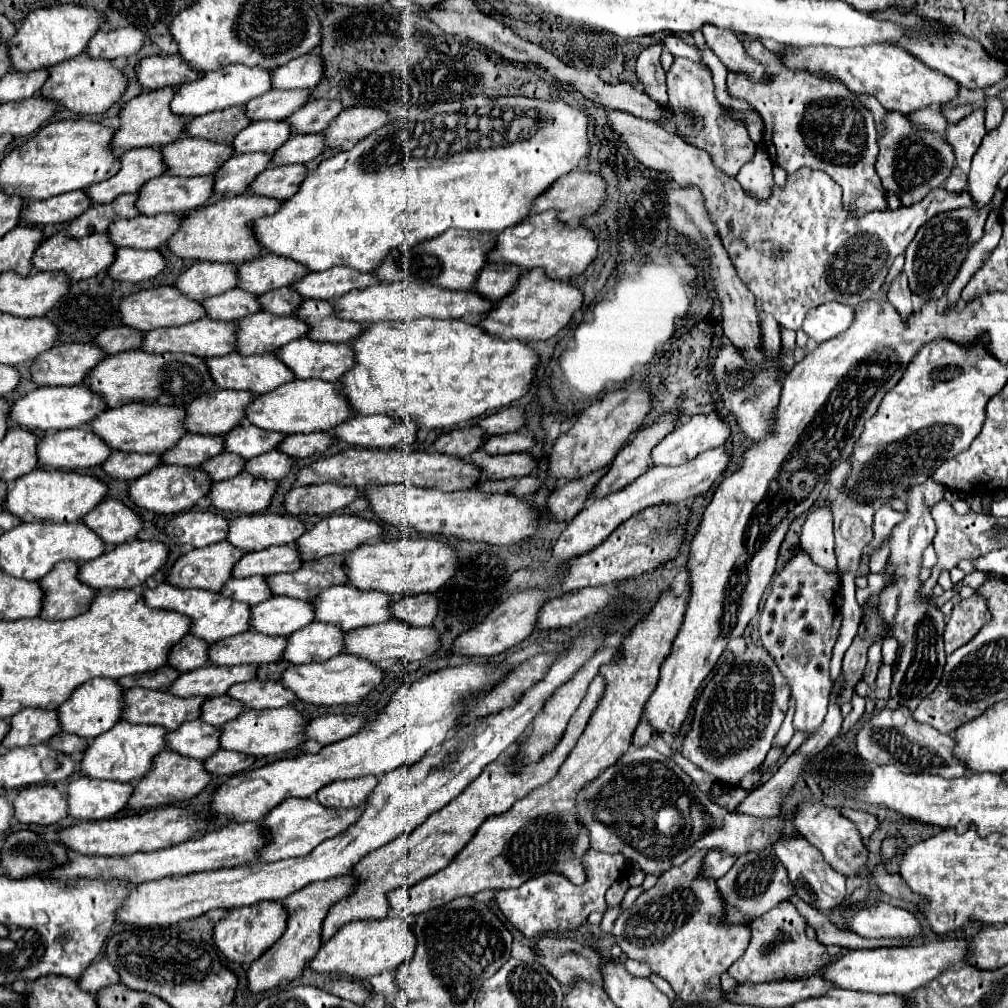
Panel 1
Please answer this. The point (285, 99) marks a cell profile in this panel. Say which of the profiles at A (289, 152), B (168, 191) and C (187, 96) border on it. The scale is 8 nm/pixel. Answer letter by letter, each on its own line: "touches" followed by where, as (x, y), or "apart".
A: apart
B: apart
C: touches (258, 96)

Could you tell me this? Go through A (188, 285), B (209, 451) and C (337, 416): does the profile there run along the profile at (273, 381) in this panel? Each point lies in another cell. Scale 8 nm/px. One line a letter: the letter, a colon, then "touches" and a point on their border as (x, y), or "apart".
A: apart
B: apart
C: touches (277, 387)

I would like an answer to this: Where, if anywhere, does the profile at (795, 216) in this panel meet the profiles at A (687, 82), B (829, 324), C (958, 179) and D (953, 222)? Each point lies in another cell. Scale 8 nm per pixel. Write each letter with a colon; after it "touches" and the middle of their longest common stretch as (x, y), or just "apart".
A: touches (708, 153)
B: touches (823, 304)
C: touches (952, 192)
D: touches (931, 218)

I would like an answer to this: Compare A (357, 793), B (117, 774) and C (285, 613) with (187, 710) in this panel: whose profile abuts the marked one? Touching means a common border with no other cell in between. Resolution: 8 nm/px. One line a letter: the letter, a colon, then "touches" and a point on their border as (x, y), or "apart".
A: apart
B: touches (146, 724)
C: apart

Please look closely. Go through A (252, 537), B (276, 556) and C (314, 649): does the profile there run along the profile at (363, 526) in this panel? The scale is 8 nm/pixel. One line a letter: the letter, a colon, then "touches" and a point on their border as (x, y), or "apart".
A: touches (302, 536)
B: touches (299, 553)
C: apart

